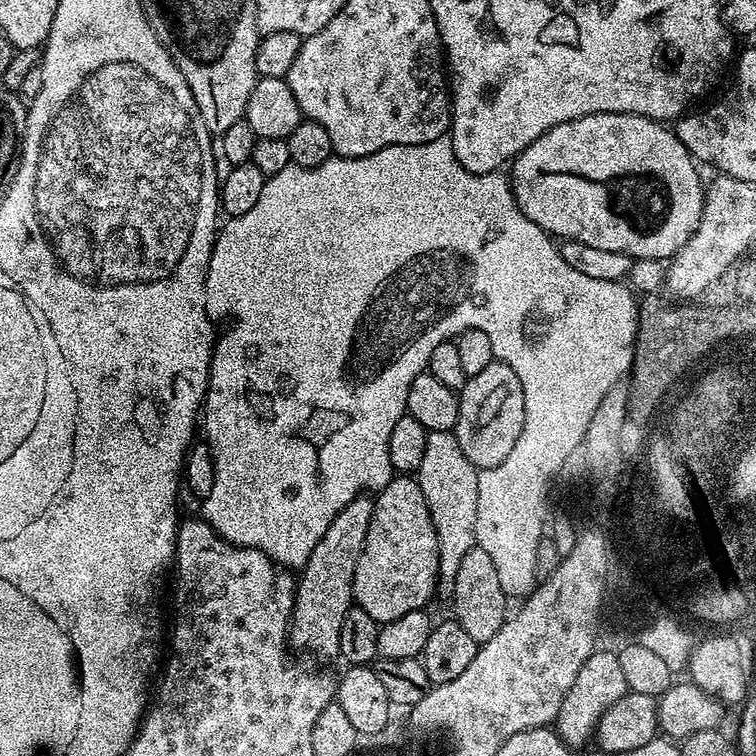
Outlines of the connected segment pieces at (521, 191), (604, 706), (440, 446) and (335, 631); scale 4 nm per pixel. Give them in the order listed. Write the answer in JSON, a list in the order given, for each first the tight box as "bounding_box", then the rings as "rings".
[{"bounding_box":[511,112,706,260],"rings":[[[595,112],[577,120],[562,122],[543,132],[534,142],[530,142],[530,146],[526,146],[526,150],[522,150],[516,159],[511,161],[511,168],[512,193],[522,214],[526,214],[526,218],[530,218],[530,222],[534,222],[549,236],[559,238],[561,241],[577,240],[584,243],[585,246],[595,246],[597,250],[618,250],[632,259],[668,260],[675,256],[679,248],[686,246],[686,242],[695,234],[702,218],[706,184],[705,181],[700,181],[698,170],[700,168],[697,161],[693,159],[683,142],[678,139],[675,131],[657,120],[647,119],[644,116],[618,114],[617,112]]]},{"bounding_box":[554,651,628,750],"rings":[[[615,651],[593,652],[590,658],[586,658],[582,670],[578,670],[578,678],[574,678],[574,686],[570,686],[566,698],[562,698],[562,706],[554,721],[556,735],[569,748],[579,750],[587,740],[589,743],[595,737],[596,724],[600,716],[606,714],[606,710],[614,706],[614,702],[618,702],[618,698],[622,698],[627,692],[628,683],[622,674],[622,662],[619,655]]]},{"bounding_box":[414,431,479,598],"rings":[[[455,431],[429,432],[426,451],[422,454],[422,466],[414,473],[422,494],[428,503],[430,518],[438,538],[438,592],[444,598],[451,597],[458,578],[458,566],[471,548],[477,547],[475,518],[477,517],[479,471],[470,458],[462,454]]]},{"bounding_box":[288,494,376,660],"rings":[[[361,494],[342,508],[330,522],[326,534],[310,550],[310,558],[299,569],[296,586],[296,602],[292,607],[292,622],[288,626],[288,638],[293,649],[309,648],[324,660],[340,656],[342,622],[354,606],[352,583],[358,554],[362,554],[366,534],[370,530],[370,518],[376,509],[373,497]]]}]

